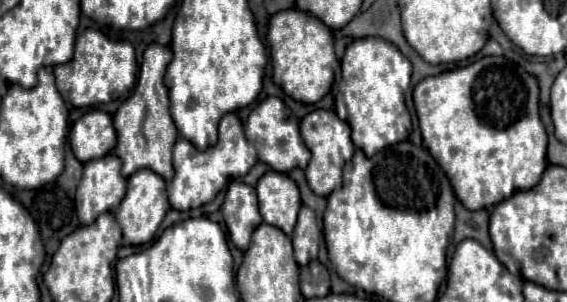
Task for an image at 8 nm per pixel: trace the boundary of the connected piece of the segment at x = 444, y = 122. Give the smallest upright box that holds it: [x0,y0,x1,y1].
[413,56,547,210]

